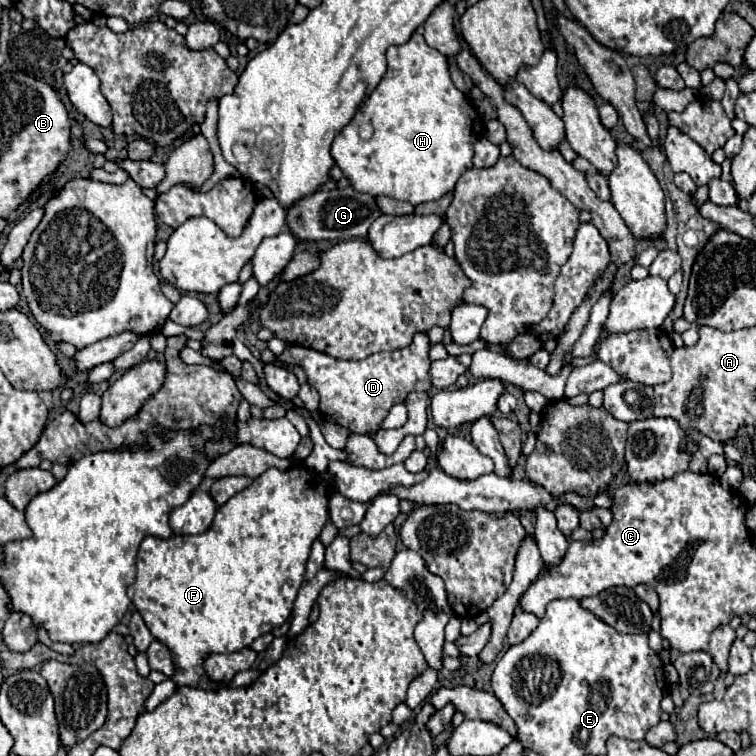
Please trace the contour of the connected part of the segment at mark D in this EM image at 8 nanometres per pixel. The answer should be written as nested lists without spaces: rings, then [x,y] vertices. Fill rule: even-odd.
[[[417,334],[409,348],[377,352],[367,356],[365,360],[339,360],[303,346],[291,346],[279,356],[279,360],[295,362],[305,370],[309,384],[321,396],[319,412],[323,420],[345,426],[357,434],[375,434],[375,430],[379,430],[379,424],[389,414],[393,404],[405,402],[407,394],[413,390],[425,392],[431,388],[427,334]]]

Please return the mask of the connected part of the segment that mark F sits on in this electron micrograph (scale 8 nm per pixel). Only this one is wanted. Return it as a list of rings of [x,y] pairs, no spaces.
[[[305,464],[291,466],[287,470],[267,468],[261,476],[257,476],[253,480],[251,486],[247,486],[241,492],[237,492],[237,496],[233,496],[227,504],[219,506],[219,510],[215,514],[215,520],[213,520],[213,524],[211,524],[211,528],[207,532],[195,534],[195,536],[191,536],[191,534],[187,534],[187,536],[175,534],[175,536],[171,536],[167,540],[157,538],[157,536],[147,536],[141,542],[141,548],[139,548],[139,554],[137,554],[137,580],[127,588],[127,596],[131,598],[131,602],[135,604],[139,614],[143,616],[143,620],[145,620],[147,628],[151,630],[153,638],[163,642],[173,652],[173,660],[177,664],[177,676],[173,676],[171,680],[177,686],[197,686],[197,688],[205,688],[205,690],[215,688],[215,684],[211,684],[205,678],[205,672],[203,672],[203,658],[207,654],[213,654],[213,652],[235,652],[235,650],[247,648],[261,634],[273,632],[275,628],[285,624],[285,620],[289,618],[289,614],[293,610],[293,600],[297,598],[297,592],[299,592],[299,588],[303,584],[305,566],[307,566],[307,558],[311,554],[311,546],[319,538],[323,526],[329,520],[329,496],[331,496],[331,492],[333,492],[333,486],[317,470],[313,470],[313,468],[305,466]]]

